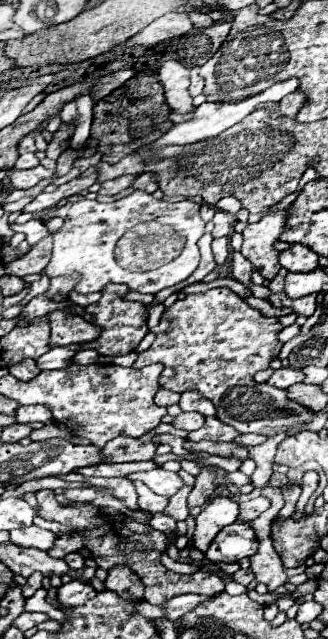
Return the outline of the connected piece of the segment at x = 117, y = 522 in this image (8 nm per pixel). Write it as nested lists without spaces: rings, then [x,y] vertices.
[[[40,489],[36,493],[38,499],[38,515],[42,519],[48,521],[56,521],[62,525],[68,525],[74,529],[74,533],[82,535],[84,545],[94,553],[94,561],[98,567],[102,569],[112,569],[114,565],[128,565],[144,583],[146,593],[144,593],[144,601],[160,605],[172,597],[184,595],[184,593],[198,593],[198,595],[218,595],[224,591],[224,581],[220,575],[210,573],[210,571],[198,571],[194,575],[178,575],[170,569],[166,569],[160,563],[162,553],[166,551],[166,547],[172,543],[172,539],[150,527],[150,519],[152,515],[148,515],[148,519],[144,521],[144,527],[148,529],[146,533],[134,533],[132,529],[128,529],[128,521],[134,521],[134,517],[128,517],[120,511],[116,513],[106,513],[104,507],[96,507],[96,505],[82,505],[82,507],[64,507],[56,501],[56,493],[52,489]]]

